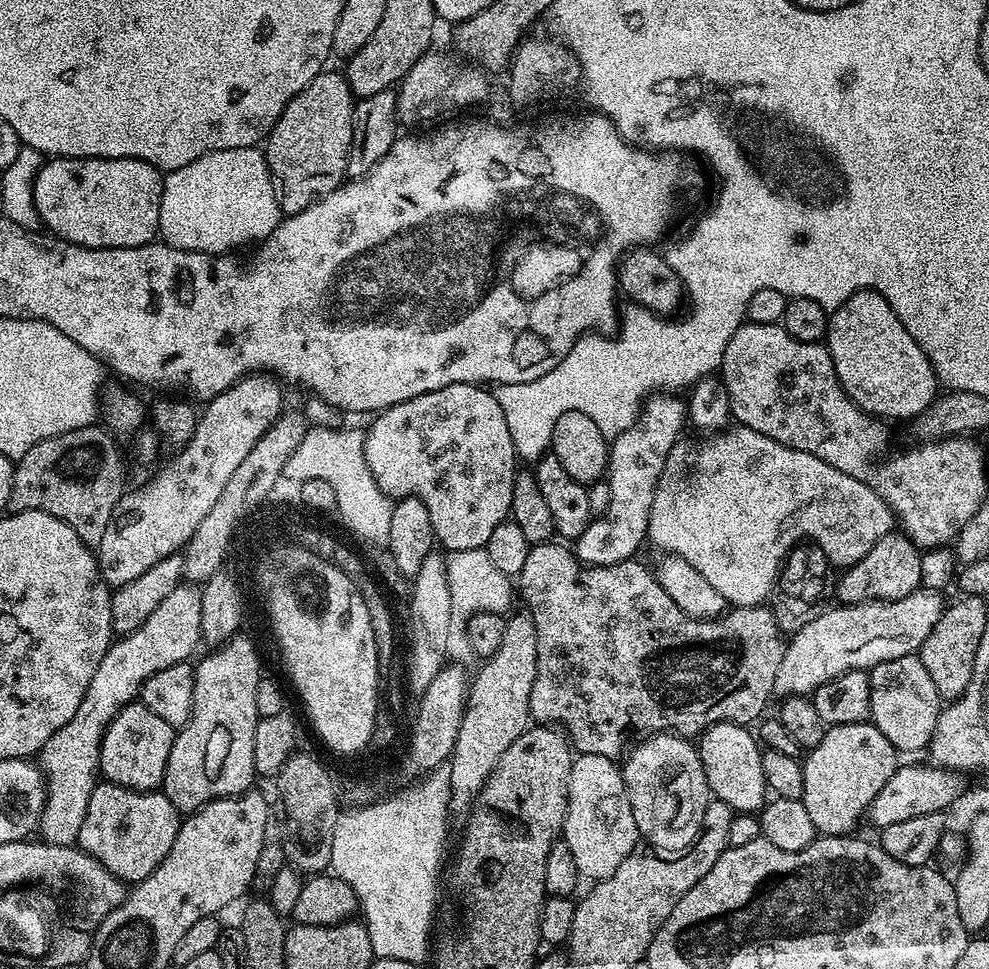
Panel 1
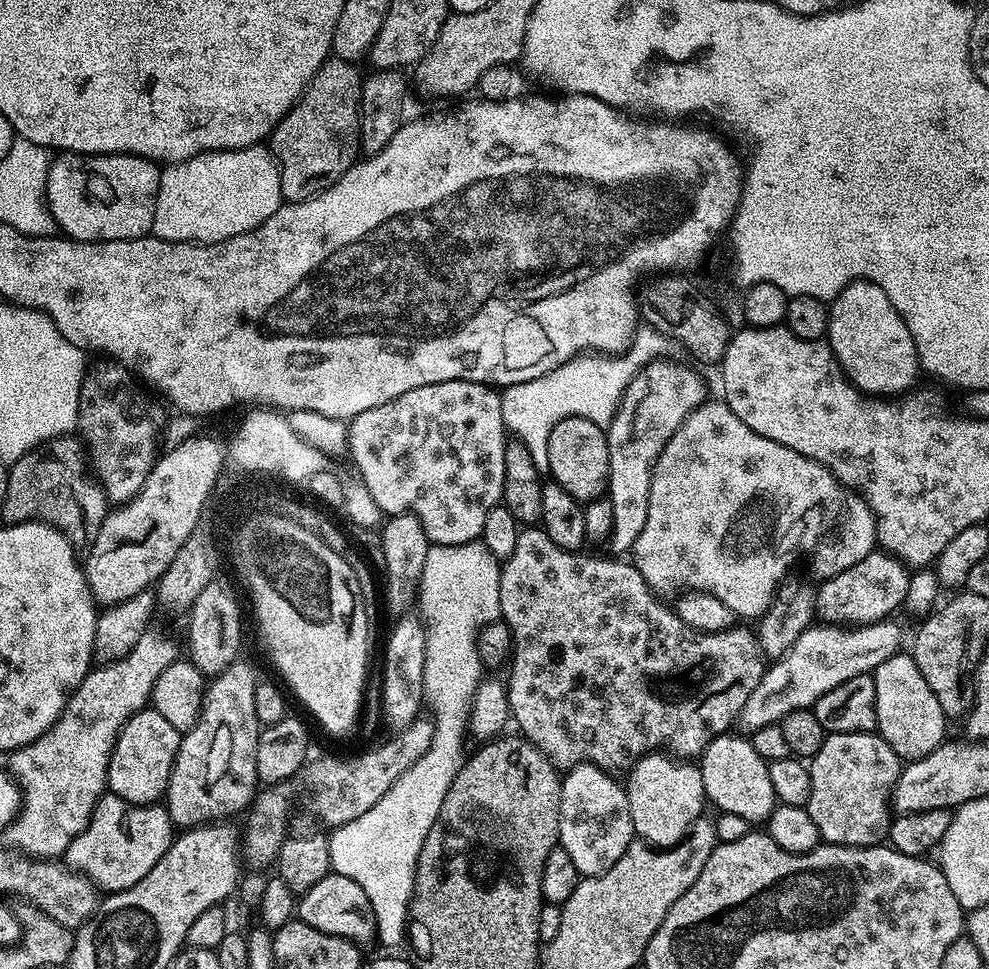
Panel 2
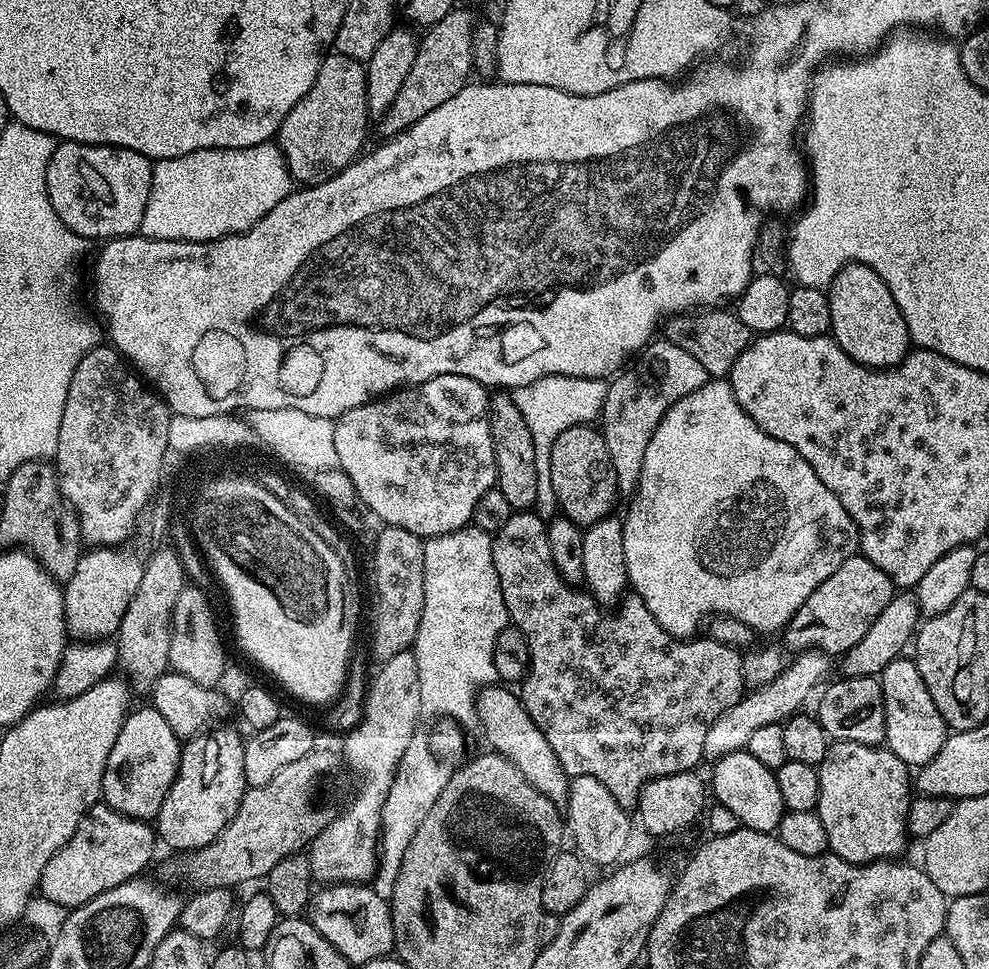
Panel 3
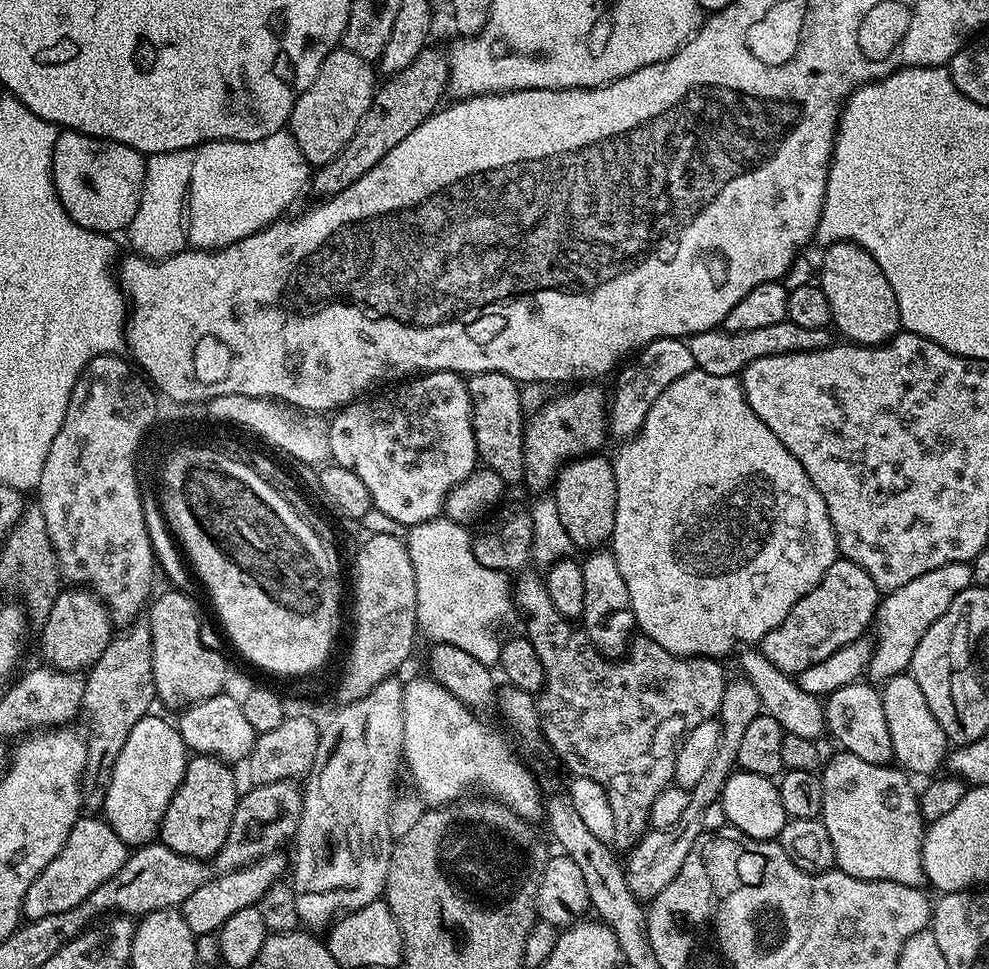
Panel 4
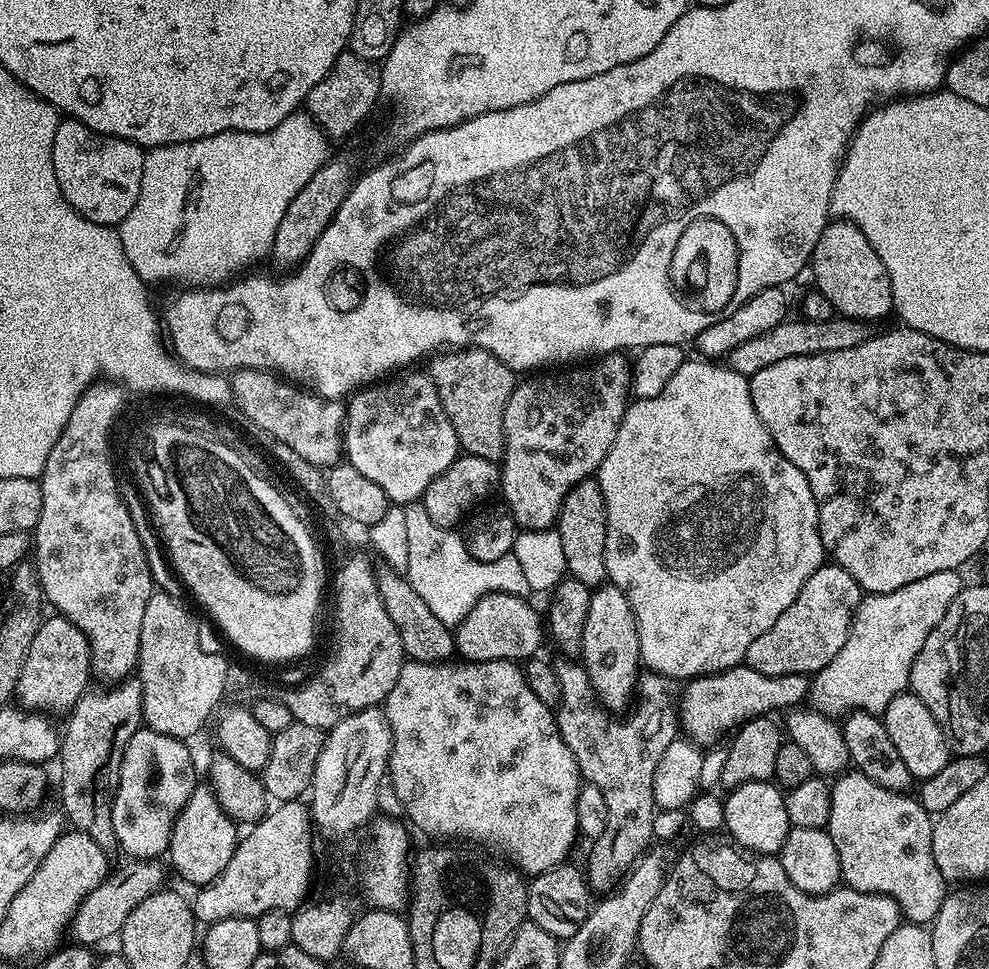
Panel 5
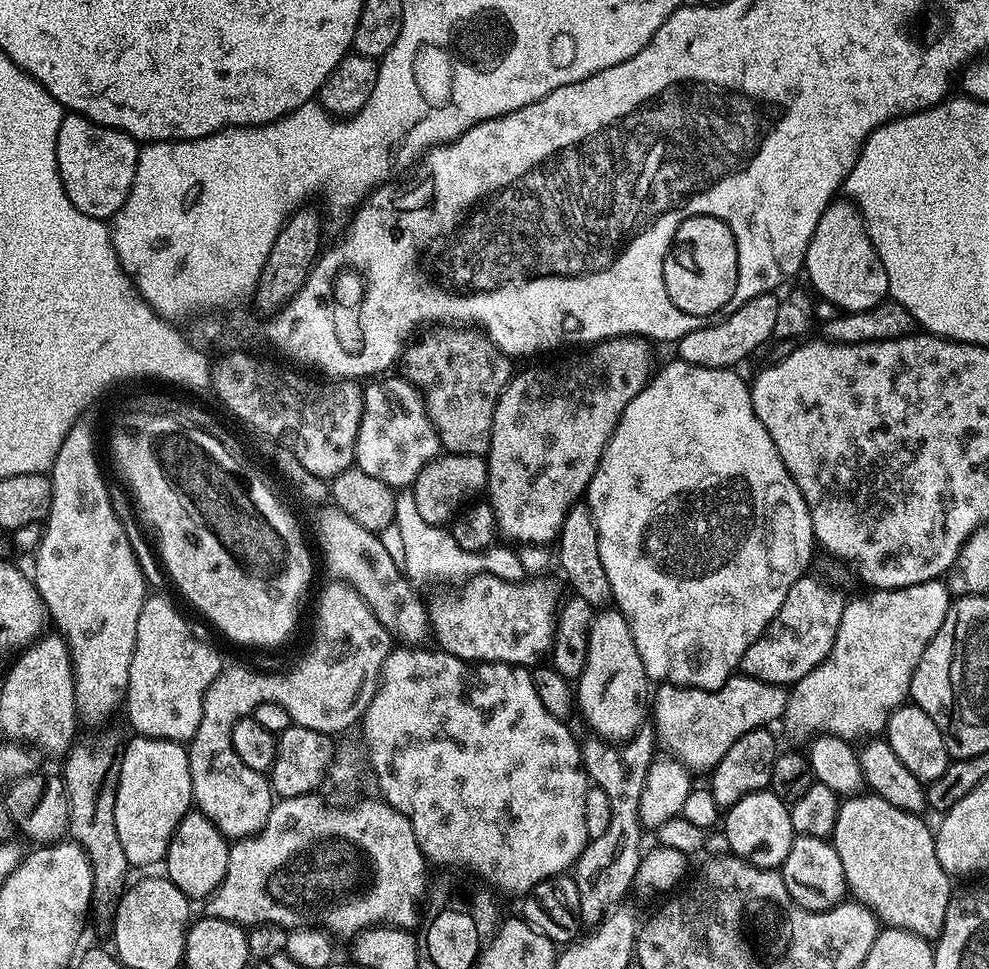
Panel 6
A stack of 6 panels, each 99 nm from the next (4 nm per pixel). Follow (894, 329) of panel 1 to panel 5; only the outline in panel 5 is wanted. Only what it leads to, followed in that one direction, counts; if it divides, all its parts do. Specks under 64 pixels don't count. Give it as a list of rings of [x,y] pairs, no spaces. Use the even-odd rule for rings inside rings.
[[[836,218],[824,227],[812,251],[811,272],[816,279],[815,291],[826,294],[839,315],[873,322],[893,311],[890,274],[886,274],[882,258],[874,254],[874,246],[866,242],[866,234],[849,220]]]

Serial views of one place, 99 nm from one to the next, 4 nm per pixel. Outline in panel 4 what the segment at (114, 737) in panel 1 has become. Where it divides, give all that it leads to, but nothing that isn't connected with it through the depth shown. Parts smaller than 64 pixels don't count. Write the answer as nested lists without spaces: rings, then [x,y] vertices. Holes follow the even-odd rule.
[[[156,715],[144,716],[134,730],[130,730],[130,738],[126,738],[126,746],[122,746],[118,762],[114,762],[104,795],[103,819],[107,820],[114,834],[118,834],[118,838],[129,846],[151,844],[159,837],[166,806],[170,806],[170,798],[174,798],[190,759],[175,723]]]

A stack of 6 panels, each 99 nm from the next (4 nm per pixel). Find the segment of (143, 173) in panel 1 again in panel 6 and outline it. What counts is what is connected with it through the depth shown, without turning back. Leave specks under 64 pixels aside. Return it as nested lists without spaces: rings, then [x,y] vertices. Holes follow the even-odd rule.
[[[65,115],[56,139],[56,169],[60,171],[64,193],[68,195],[70,202],[74,202],[74,206],[78,206],[78,210],[82,210],[82,214],[105,222],[111,221],[130,194],[140,149],[141,145],[137,141],[116,128],[107,128],[104,124],[96,124],[84,116]]]

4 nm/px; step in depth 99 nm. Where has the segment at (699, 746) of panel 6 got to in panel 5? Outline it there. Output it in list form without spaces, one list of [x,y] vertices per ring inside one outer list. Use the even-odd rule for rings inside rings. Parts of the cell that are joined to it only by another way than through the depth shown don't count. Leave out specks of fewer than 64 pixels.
[[[747,666],[728,668],[725,672],[718,672],[710,676],[695,677],[683,685],[682,688],[682,715],[680,716],[680,728],[685,732],[687,739],[700,746],[712,746],[724,735],[727,737],[733,730],[739,729],[741,724],[753,720],[755,716],[768,716],[776,714],[779,708],[792,710],[805,703],[810,692],[810,680],[808,676],[798,674],[786,674],[785,676],[767,676],[758,674],[758,670]]]

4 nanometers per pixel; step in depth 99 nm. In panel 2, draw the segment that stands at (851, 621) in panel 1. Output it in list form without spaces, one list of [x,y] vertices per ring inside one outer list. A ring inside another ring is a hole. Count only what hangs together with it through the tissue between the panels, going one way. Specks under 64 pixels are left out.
[[[881,622],[878,624],[866,624],[863,626],[811,626],[805,630],[798,642],[790,646],[786,655],[781,656],[771,666],[765,667],[764,677],[754,686],[754,694],[746,698],[746,706],[740,711],[739,727],[744,727],[745,733],[757,732],[762,726],[779,724],[786,714],[794,710],[812,708],[826,690],[834,690],[842,682],[846,682],[855,676],[867,676],[876,671],[876,667],[886,658],[897,655],[900,648],[900,628],[892,622]]]

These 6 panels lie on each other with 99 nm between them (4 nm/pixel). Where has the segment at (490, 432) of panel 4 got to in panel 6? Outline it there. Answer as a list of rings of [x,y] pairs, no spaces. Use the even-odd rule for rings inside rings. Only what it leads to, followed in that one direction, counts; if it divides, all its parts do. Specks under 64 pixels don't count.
[[[436,326],[428,331],[432,330],[405,347],[403,379],[419,392],[445,453],[483,457],[490,446],[496,403],[514,375],[513,361],[475,327]]]

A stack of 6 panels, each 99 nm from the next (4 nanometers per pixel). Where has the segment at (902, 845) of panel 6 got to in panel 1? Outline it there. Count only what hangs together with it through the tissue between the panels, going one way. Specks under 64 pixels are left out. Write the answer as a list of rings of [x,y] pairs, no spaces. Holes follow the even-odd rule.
[[[875,724],[831,726],[822,742],[803,757],[804,805],[814,821],[817,833],[847,836],[855,833],[856,823],[865,819],[868,807],[878,798],[878,790],[890,782],[898,767],[896,748]]]

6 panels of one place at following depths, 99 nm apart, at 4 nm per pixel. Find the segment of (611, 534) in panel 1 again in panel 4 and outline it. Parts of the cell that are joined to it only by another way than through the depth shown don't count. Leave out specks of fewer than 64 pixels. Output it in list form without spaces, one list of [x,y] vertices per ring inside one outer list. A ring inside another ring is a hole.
[[[656,339],[647,344],[632,358],[634,359],[618,376],[614,386],[614,396],[609,401],[609,433],[618,440],[631,439],[640,431],[642,422],[659,394],[684,374],[695,369],[687,341]]]

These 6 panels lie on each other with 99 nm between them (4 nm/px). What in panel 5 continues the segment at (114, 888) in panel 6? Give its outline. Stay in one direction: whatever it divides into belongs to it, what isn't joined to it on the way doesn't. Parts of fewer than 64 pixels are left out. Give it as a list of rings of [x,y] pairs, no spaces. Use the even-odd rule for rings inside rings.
[[[125,678],[111,686],[104,686],[101,692],[89,690],[80,697],[78,703],[67,713],[68,725],[62,728],[58,764],[60,768],[60,796],[64,799],[63,815],[75,831],[90,834],[102,850],[112,854],[117,851],[112,817],[112,799],[116,797],[116,787],[120,781],[120,767],[130,738],[142,727],[142,686],[139,679]]]

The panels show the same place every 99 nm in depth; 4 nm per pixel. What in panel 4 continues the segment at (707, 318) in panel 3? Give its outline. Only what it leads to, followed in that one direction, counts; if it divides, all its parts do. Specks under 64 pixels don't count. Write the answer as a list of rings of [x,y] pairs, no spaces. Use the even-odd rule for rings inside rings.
[[[788,319],[774,322],[774,326],[762,326],[758,330],[742,330],[741,332],[725,332],[713,330],[710,332],[696,332],[687,337],[691,357],[694,358],[695,367],[706,374],[719,376],[739,377],[750,362],[767,356],[778,354],[794,354],[795,352],[813,352],[823,348],[831,348],[834,336],[828,328],[806,330]]]

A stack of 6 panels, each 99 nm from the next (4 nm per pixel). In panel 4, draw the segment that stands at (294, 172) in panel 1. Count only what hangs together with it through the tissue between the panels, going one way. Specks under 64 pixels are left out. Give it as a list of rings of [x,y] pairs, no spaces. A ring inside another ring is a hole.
[[[338,47],[326,54],[322,66],[318,66],[314,82],[310,82],[298,102],[294,102],[286,128],[292,133],[294,142],[298,142],[298,150],[302,150],[309,165],[319,166],[338,158],[346,142],[354,138],[354,130],[358,130],[362,114],[370,110],[370,102],[378,87],[377,73],[374,68],[372,73],[372,68],[373,65],[358,58],[358,54]]]

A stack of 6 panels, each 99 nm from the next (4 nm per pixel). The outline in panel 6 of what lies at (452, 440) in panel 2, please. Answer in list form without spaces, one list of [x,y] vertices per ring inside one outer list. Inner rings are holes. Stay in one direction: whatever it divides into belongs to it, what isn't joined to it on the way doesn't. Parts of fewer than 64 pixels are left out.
[[[385,375],[364,388],[364,409],[358,426],[354,464],[393,488],[404,488],[413,483],[424,466],[441,455],[442,449],[419,392],[407,380],[392,375]]]

